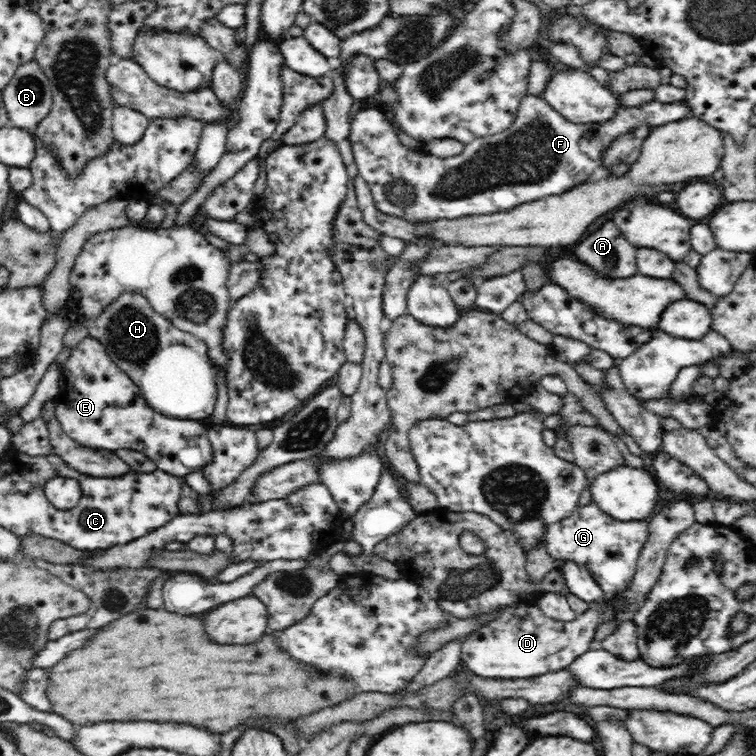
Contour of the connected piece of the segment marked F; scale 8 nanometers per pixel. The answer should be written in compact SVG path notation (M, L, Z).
M526 95L515 112L514 120L500 132L471 140L456 156L440 158L404 146L390 119L380 108L360 109L352 118L350 143L358 174L369 185L374 207L384 214L401 218L404 223L442 220L443 217L488 215L507 212L525 203L533 203L548 196L563 195L586 182L594 170L603 164L610 144L622 135L630 135L643 124L651 127L668 124L690 116L685 101L664 104L658 101L643 105L618 105L615 115L605 121L575 122L556 112L542 96Z

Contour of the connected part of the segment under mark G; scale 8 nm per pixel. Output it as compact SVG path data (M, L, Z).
M593 501L587 505L577 505L574 512L568 519L554 523L548 528L545 534L546 550L551 559L561 562L572 562L585 565L592 573L594 580L606 594L620 594L630 584L637 569L637 560L640 556L643 544L647 541L649 526L647 520L630 520L629 523L622 523L612 519L605 512L600 511Z

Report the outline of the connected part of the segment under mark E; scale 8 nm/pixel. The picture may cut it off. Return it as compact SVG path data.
M90 336L70 350L67 361L61 366L60 388L51 400L53 416L62 425L68 436L91 449L118 451L132 449L148 456L157 469L184 478L188 473L204 468L214 460L213 450L207 435L208 427L196 420L166 418L152 408L142 396L140 387L108 356L102 343Z

